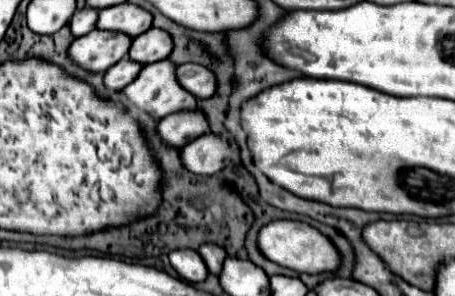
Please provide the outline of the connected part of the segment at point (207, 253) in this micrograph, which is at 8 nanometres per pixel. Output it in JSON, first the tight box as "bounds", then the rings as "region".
{"bounds":[197,244,227,274],"region":[[[201,244],[199,250],[197,250],[203,258],[203,262],[207,264],[207,270],[211,274],[219,274],[219,268],[223,266],[223,260],[227,258],[227,252],[223,248],[219,248],[217,244]]]}

